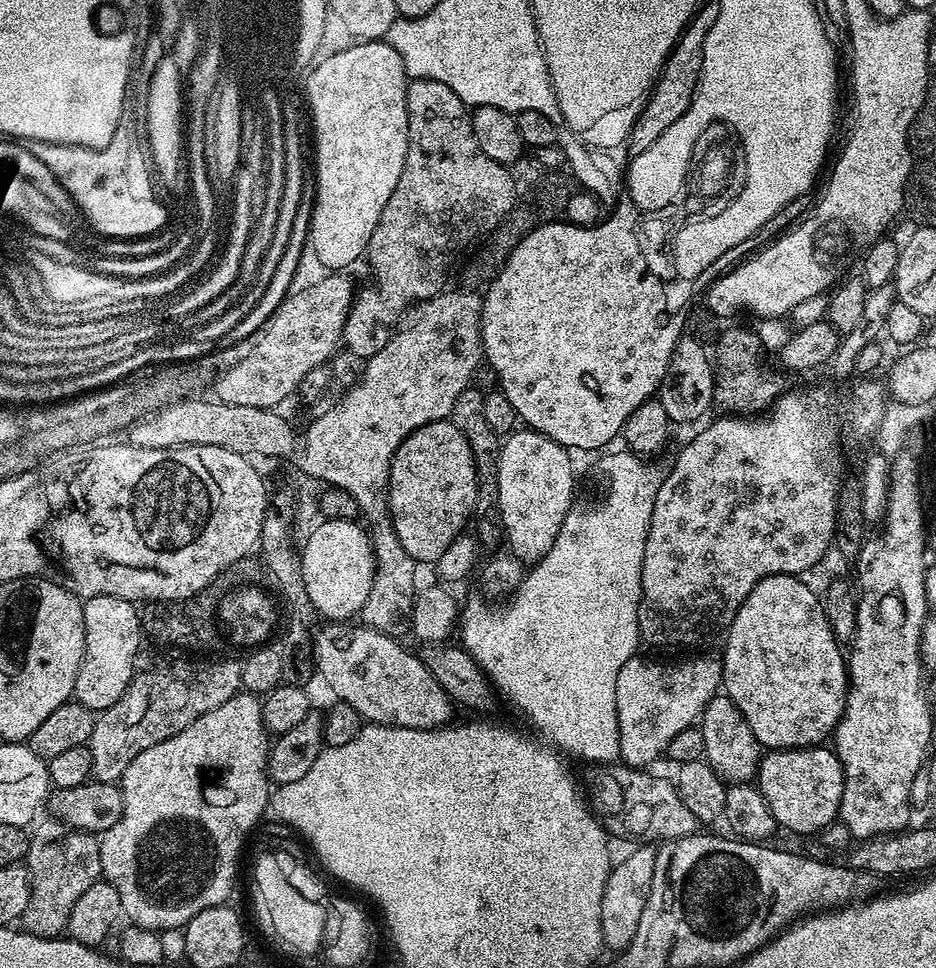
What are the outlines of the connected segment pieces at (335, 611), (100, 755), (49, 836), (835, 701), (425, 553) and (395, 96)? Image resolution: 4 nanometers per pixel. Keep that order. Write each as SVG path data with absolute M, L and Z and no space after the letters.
M325 519L325 524L320 524L308 536L308 541L302 544L302 551L300 554L300 561L302 562L302 582L306 586L306 594L310 594L310 602L316 608L317 617L323 618L328 622L348 622L353 619L352 615L363 613L364 603L366 598L370 598L370 586L374 582L374 574L376 573L376 559L372 553L372 538L368 535L363 527L359 528L359 523L356 520L338 520L338 519Z
M164 650L160 664L137 663L130 686L105 712L96 716L96 725L87 742L92 755L92 776L100 782L119 781L120 775L150 746L174 738L190 722L202 714L210 714L241 691L241 661L203 660L200 654L185 654L180 650Z
M41 819L31 829L33 832L30 832L26 867L31 877L31 892L29 905L26 906L22 917L22 928L23 931L32 932L35 936L56 938L67 929L68 919L74 910L74 902L78 902L78 898L82 898L82 894L86 894L86 890L90 890L90 886L94 886L94 882L101 879L100 842L93 833L79 832L76 828L69 828L63 820L47 819L44 821Z
M771 576L770 578L762 578L762 582L758 582L758 586L754 586L754 590L750 590L746 602L742 602L734 622L728 627L726 639L728 641L724 644L724 656L722 655L724 666L722 692L723 695L732 699L734 706L738 706L738 710L742 710L750 730L754 730L754 738L758 738L760 745L768 750L775 750L777 748L811 748L823 745L827 741L824 739L827 736L829 739L835 733L836 723L839 722L840 715L844 713L844 703L848 697L846 656L843 651L840 653L840 648L842 648L841 641L837 640L834 630L830 630L830 622L824 613L821 597L813 593L809 586L804 585L800 581L799 576Z
M432 425L400 450L393 468L389 510L398 542L412 560L435 562L465 531L464 523L477 504L476 463L466 438L454 425Z
M387 39L365 40L363 42L352 42L349 48L328 56L324 61L321 59L307 73L308 81L304 84L304 92L308 95L308 104L312 107L312 124L316 127L316 205L312 211L312 230L310 233L310 245L318 252L318 257L325 263L328 270L348 270L356 259L363 257L368 251L368 243L378 226L379 216L386 207L387 200L394 194L394 188L398 186L398 180L402 176L403 164L406 162L408 150L408 118L407 118L407 90L410 83L408 71L404 68L402 54L394 50Z

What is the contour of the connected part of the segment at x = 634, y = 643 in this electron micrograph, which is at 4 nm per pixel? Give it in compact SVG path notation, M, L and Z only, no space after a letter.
M629 450L622 452L609 451L596 464L596 472L604 483L604 493L600 500L592 500L589 504L577 503L571 507L562 522L561 532L557 536L551 550L539 561L527 569L526 575L519 581L520 589L512 596L509 604L487 604L484 600L463 601L459 613L458 637L459 643L478 662L478 666L487 675L493 689L504 696L512 704L520 704L520 708L532 719L532 724L540 732L545 732L550 739L564 752L573 752L584 760L592 760L596 764L606 764L615 761L620 754L620 731L618 730L618 710L616 709L616 687L618 686L618 670L626 666L626 662L637 655L641 647L640 627L638 626L638 610L642 594L642 558L648 541L650 518L654 514L654 498L658 498L658 490L664 481L665 465L652 464L651 459L637 455Z

